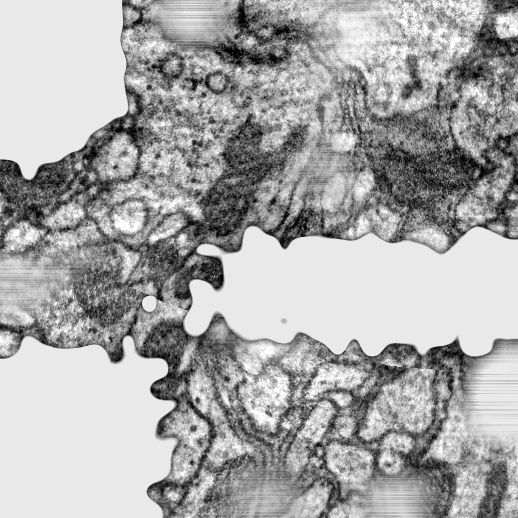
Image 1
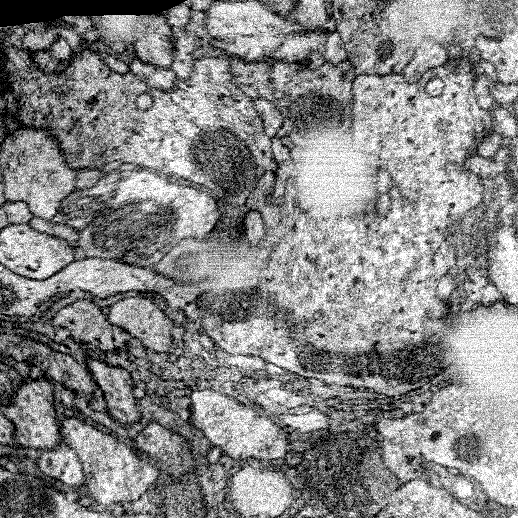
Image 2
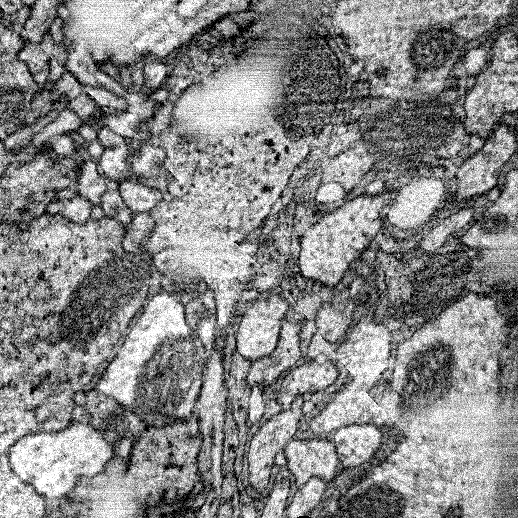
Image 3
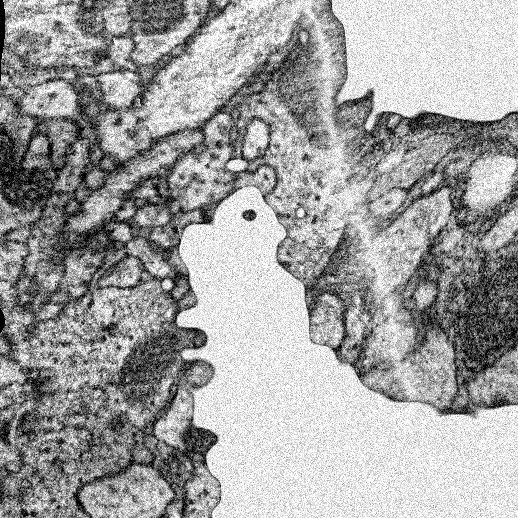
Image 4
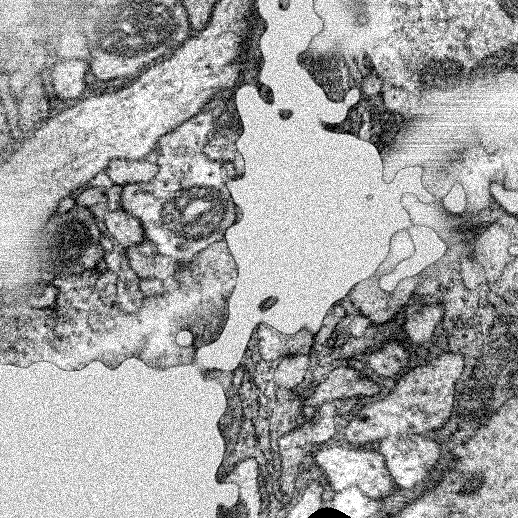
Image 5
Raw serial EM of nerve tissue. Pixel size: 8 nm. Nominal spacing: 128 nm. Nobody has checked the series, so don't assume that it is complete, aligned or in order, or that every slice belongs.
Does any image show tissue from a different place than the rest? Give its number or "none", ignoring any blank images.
none

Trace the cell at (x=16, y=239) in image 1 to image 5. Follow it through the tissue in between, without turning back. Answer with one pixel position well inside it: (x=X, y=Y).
(x=69, y=244)

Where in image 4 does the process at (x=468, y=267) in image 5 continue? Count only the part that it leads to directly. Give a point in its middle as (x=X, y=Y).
(x=504, y=229)

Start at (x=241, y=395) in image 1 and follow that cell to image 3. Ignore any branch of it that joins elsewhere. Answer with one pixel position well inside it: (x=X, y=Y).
(x=267, y=371)

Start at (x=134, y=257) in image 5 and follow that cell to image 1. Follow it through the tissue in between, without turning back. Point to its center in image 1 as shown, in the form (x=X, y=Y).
(x=116, y=162)

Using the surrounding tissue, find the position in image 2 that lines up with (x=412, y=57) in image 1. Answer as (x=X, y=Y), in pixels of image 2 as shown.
(x=462, y=439)

